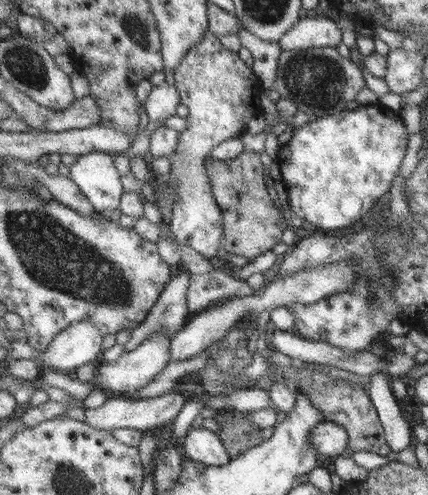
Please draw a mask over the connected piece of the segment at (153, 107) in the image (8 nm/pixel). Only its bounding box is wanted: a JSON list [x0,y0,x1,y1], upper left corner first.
[143,81,180,121]

